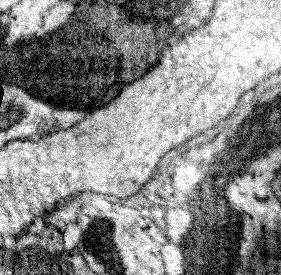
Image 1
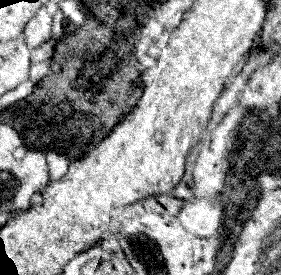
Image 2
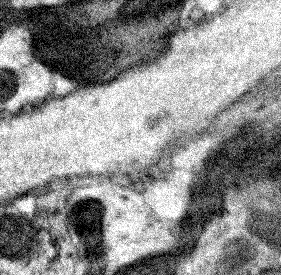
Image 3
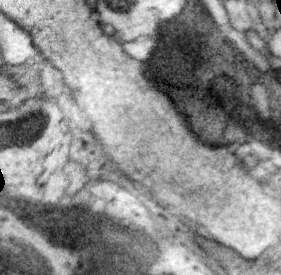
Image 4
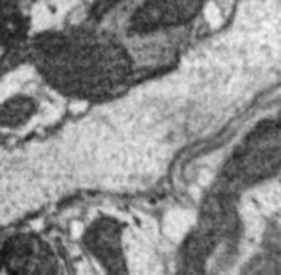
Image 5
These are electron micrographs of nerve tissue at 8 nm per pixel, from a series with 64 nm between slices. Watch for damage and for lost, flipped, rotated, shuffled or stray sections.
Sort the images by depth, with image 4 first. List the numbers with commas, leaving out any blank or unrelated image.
4, 2, 3, 5, 1

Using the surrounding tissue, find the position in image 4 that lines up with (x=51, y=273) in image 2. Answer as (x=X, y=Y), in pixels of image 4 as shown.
(x=34, y=39)

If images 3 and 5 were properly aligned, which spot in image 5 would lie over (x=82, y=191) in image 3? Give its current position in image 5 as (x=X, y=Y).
(x=96, y=209)

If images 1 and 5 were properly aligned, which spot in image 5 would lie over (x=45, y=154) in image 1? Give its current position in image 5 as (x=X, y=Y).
(x=63, y=149)

